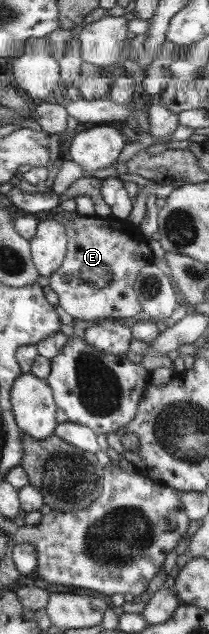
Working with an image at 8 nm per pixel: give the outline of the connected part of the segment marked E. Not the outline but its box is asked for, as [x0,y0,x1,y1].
[48,212,152,321]

